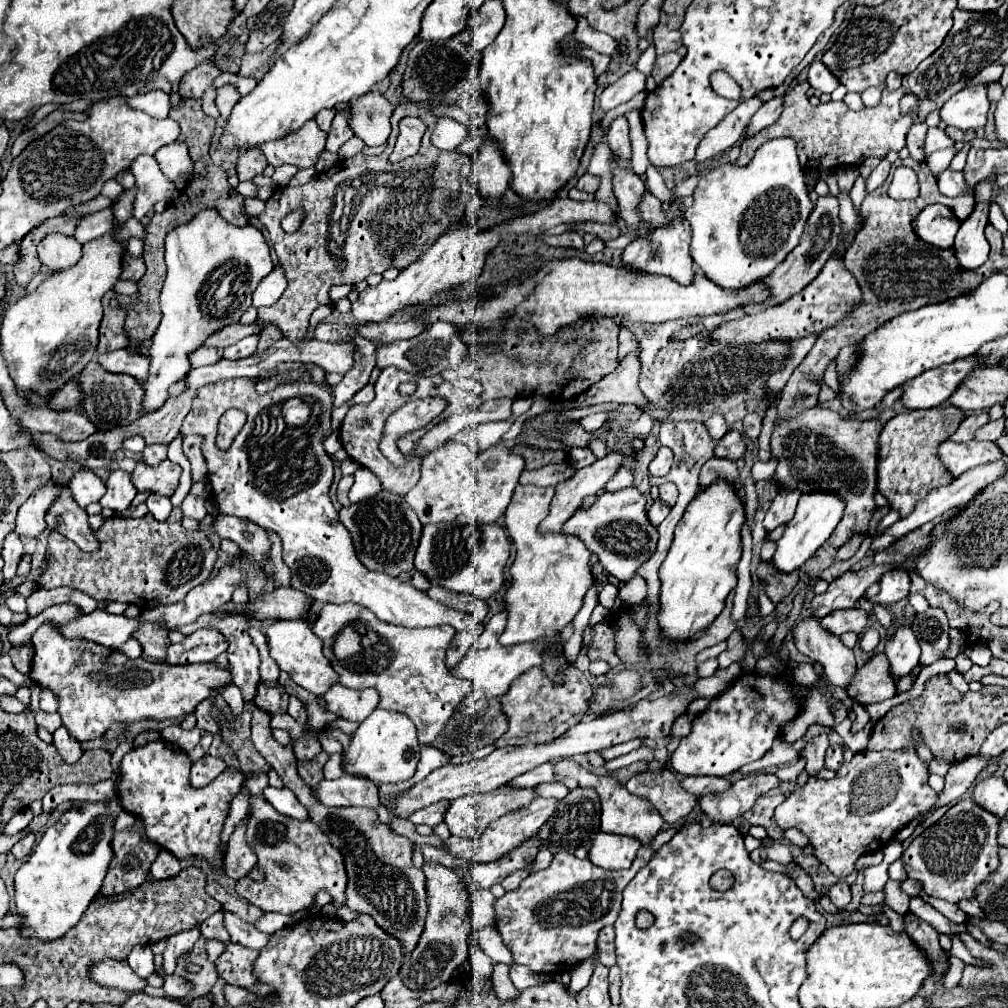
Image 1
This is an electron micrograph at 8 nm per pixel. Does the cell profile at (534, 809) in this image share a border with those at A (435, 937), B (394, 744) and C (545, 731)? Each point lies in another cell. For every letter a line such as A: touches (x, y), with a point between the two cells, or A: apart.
A: touches (444, 865)
B: apart
C: apart

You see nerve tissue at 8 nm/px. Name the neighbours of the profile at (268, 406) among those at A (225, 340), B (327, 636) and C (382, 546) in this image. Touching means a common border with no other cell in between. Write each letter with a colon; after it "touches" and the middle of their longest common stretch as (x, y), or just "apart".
A: apart
B: touches (399, 626)
C: touches (357, 554)

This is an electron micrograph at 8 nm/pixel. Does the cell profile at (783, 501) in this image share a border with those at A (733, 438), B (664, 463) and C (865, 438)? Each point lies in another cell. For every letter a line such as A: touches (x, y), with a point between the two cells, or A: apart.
A: apart
B: apart
C: touches (790, 490)

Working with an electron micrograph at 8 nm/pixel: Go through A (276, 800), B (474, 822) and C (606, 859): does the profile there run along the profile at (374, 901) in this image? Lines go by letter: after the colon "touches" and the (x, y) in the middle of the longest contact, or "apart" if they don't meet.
A: touches (298, 800)
B: apart
C: apart

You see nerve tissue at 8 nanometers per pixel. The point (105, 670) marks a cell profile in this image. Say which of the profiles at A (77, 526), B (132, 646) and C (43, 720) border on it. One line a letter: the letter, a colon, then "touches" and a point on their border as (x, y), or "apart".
A: apart
B: touches (127, 657)
C: touches (60, 717)

